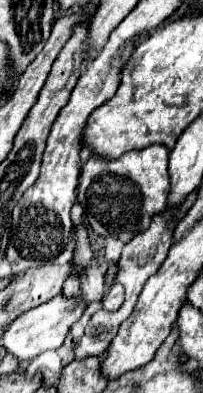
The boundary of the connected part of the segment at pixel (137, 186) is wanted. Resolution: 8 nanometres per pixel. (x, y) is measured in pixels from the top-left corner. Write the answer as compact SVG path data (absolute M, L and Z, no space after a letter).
M152 144L144 150L126 152L118 160L104 160L98 154L92 154L88 162L82 166L80 182L78 182L78 202L84 206L84 218L90 222L90 228L100 236L116 236L124 244L138 234L138 230L146 230L150 218L154 214L164 212L166 198L170 190L170 176L168 176L168 148L162 144Z

